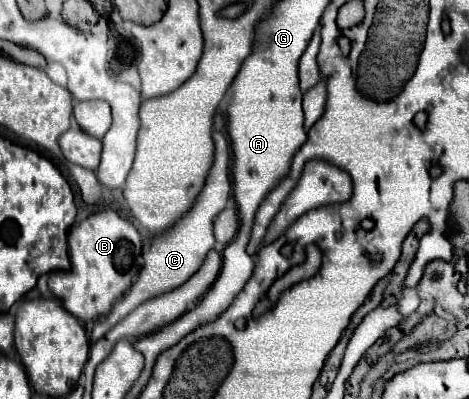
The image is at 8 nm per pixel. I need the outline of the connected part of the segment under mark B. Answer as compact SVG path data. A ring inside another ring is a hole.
M106 207L92 213L80 225L74 225L67 237L68 255L70 255L70 269L68 271L52 271L48 277L48 287L54 297L62 301L62 305L80 321L92 321L106 315L112 303L132 285L140 267L142 267L142 239L136 227L122 217L118 211Z

